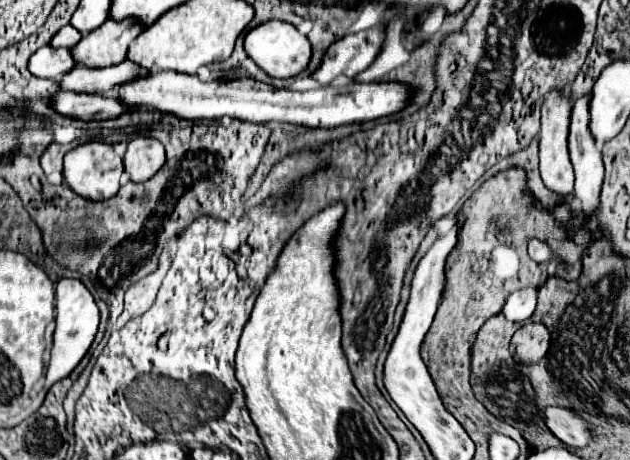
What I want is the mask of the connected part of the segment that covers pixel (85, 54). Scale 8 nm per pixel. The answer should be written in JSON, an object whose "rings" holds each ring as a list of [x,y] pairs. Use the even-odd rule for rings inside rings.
{"rings":[[[107,19],[99,29],[81,37],[77,45],[71,47],[71,57],[75,65],[85,65],[89,69],[103,69],[119,65],[127,57],[129,43],[143,31],[137,23],[125,19],[125,23],[113,23]]]}

